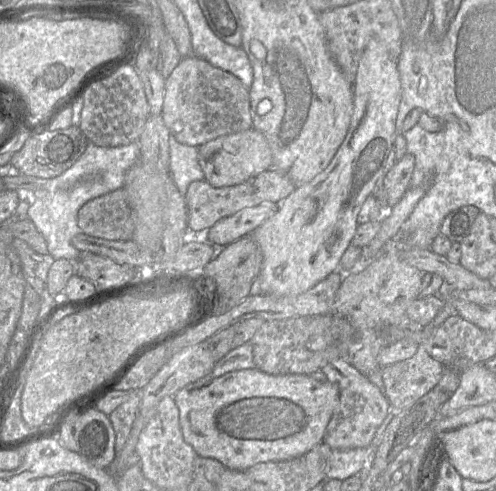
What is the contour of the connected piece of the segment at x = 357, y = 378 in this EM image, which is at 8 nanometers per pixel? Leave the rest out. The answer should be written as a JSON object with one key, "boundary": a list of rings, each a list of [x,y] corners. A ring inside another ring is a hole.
{"boundary":[[[338,358],[321,369],[325,378],[339,388],[339,403],[326,428],[323,443],[331,449],[352,449],[370,445],[376,430],[390,413],[390,404],[381,390],[359,372],[348,359]]]}

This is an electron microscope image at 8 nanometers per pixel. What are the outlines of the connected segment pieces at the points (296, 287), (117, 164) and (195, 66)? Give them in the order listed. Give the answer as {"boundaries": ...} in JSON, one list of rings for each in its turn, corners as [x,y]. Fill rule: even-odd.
{"boundaries":[[[[376,39],[370,40],[363,52],[353,91],[354,110],[347,135],[327,168],[309,182],[297,186],[279,204],[278,211],[251,233],[263,256],[258,276],[259,287],[263,294],[287,297],[305,293],[331,273],[339,271],[341,257],[351,245],[358,226],[358,213],[366,198],[371,195],[391,152],[402,95],[397,61]]],[[[138,141],[117,147],[100,147],[88,142],[85,152],[61,175],[44,179],[31,197],[28,219],[44,237],[48,253],[54,259],[77,262],[81,252],[72,244],[72,238],[82,233],[78,226],[79,209],[88,201],[122,188],[126,172],[140,161],[141,148]]],[[[195,55],[182,58],[165,83],[162,117],[174,138],[186,145],[200,147],[218,137],[253,128],[249,89],[228,71],[214,67]]]]}

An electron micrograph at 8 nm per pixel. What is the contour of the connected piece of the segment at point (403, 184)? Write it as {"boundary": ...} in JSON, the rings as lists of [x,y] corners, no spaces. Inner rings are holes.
{"boundary":[[[406,153],[387,173],[384,180],[384,188],[388,208],[392,208],[396,205],[410,187],[410,179],[414,166],[414,156]]]}

